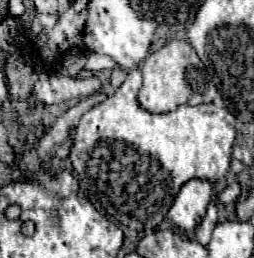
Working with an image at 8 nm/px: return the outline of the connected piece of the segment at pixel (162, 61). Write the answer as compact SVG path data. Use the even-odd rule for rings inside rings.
M174 39L164 47L156 49L140 63L140 71L144 77L142 89L138 93L140 105L150 113L168 113L174 111L178 105L198 105L198 103L212 103L218 97L218 91L208 77L204 63L194 53L194 47L188 41Z

